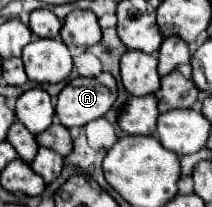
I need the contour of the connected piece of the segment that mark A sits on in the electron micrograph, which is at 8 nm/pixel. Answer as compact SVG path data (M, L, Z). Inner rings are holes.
M111 73L97 77L71 79L57 97L55 113L61 125L83 127L93 119L103 117L117 99L117 85Z

